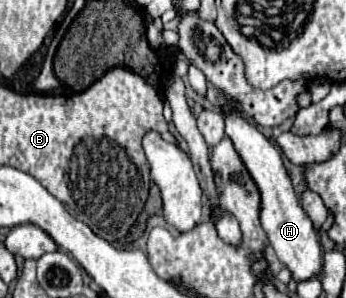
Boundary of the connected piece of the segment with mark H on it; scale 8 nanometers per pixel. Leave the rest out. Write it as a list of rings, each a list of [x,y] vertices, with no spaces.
[[[223,97],[223,99],[225,99],[225,103],[219,105],[219,111],[225,117],[225,133],[233,141],[235,151],[239,153],[243,165],[247,167],[251,179],[255,181],[255,185],[259,189],[261,227],[267,233],[269,243],[273,245],[279,261],[289,267],[295,281],[309,279],[313,275],[319,277],[321,267],[323,267],[319,237],[317,237],[317,231],[313,229],[309,215],[305,213],[305,209],[299,203],[299,197],[297,197],[293,183],[291,183],[291,177],[283,165],[279,147],[275,143],[271,143],[253,123],[249,123],[245,119],[245,115],[241,113],[241,105],[235,99],[229,99],[229,97]]]

